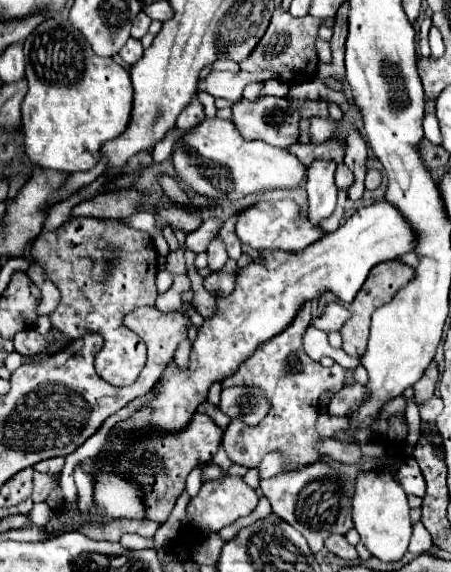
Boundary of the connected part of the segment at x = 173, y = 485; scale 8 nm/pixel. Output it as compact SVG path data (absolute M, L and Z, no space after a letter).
M197 412L191 424L183 432L173 436L151 434L147 438L141 438L137 440L133 450L125 452L125 456L119 458L119 464L117 464L119 470L127 474L127 478L141 484L145 490L145 506L147 506L149 520L163 524L169 518L177 498L183 494L185 478L195 466L213 460L213 456L219 450L221 436L223 436L223 428L219 428L207 414Z

